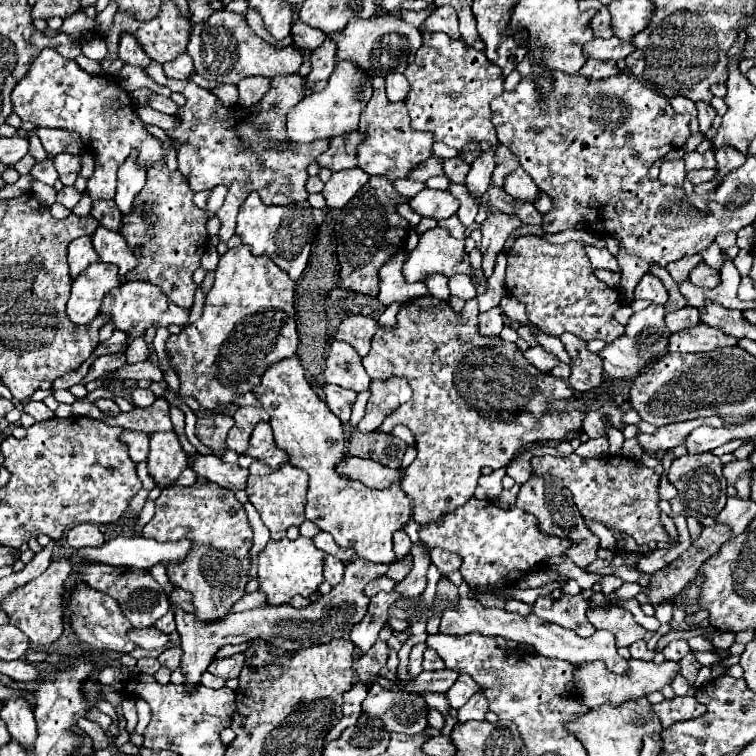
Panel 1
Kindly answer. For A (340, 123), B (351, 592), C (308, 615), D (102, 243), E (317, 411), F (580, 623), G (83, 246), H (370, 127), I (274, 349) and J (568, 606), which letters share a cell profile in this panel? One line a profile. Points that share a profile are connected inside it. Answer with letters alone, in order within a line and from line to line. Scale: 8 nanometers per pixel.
A
B C
D
E
F J
G
H
I

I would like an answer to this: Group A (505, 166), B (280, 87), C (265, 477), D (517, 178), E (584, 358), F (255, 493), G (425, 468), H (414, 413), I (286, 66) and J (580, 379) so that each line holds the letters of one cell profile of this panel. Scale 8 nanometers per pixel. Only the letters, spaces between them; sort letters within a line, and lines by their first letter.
A
B
C F
D
E J
G H
I

